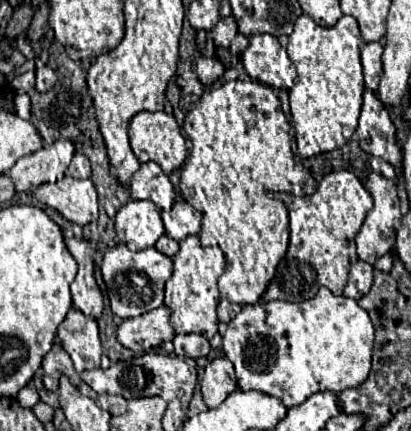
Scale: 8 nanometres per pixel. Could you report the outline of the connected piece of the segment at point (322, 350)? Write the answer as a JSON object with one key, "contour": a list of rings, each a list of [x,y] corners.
{"contour":[[[321,288],[315,298],[299,304],[277,300],[267,304],[243,306],[243,310],[227,324],[223,350],[235,366],[237,384],[241,390],[259,390],[269,396],[277,396],[287,408],[293,408],[305,402],[315,392],[341,392],[365,382],[371,370],[373,340],[375,330],[369,314],[365,314],[365,310],[355,300],[347,296],[335,296],[331,290]]]}

